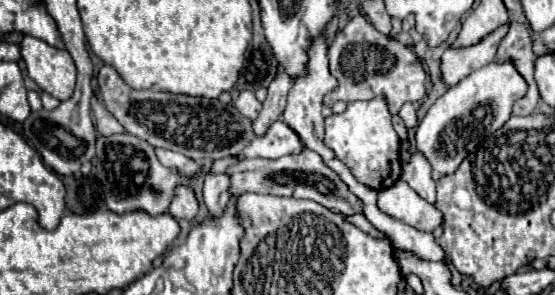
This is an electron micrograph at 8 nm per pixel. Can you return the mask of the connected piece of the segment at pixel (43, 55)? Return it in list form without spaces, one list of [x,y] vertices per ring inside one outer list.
[[[24,36],[22,58],[28,68],[28,76],[58,100],[68,100],[76,86],[76,66],[72,56],[64,48],[54,48],[34,36]]]

